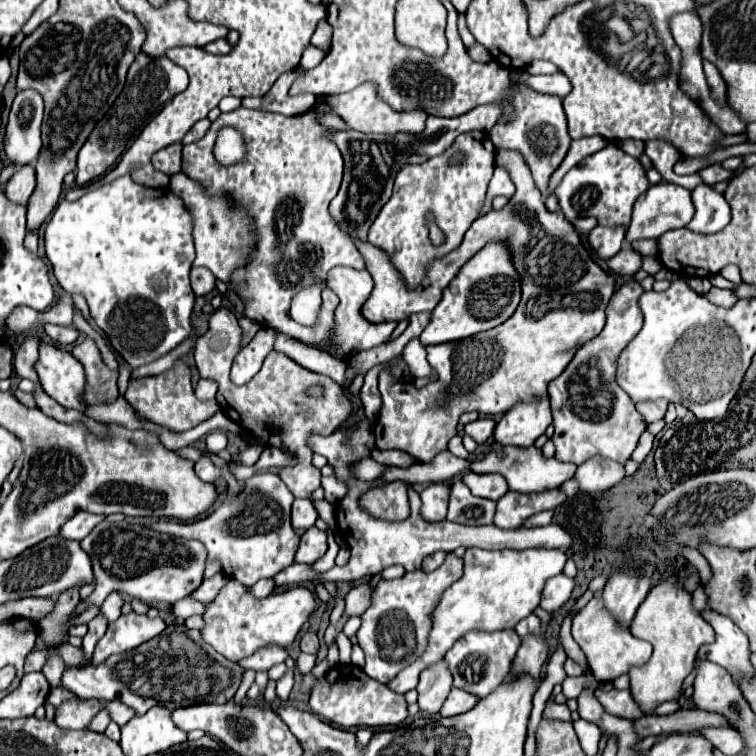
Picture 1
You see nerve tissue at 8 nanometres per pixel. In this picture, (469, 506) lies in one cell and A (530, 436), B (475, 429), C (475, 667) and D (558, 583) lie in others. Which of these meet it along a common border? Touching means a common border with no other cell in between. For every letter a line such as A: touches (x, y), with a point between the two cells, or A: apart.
A: apart
B: apart
C: apart
D: apart

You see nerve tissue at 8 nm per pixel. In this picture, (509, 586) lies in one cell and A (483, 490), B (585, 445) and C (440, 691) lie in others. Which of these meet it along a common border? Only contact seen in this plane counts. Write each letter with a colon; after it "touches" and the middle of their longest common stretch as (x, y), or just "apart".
A: apart
B: apart
C: touches (425, 667)

